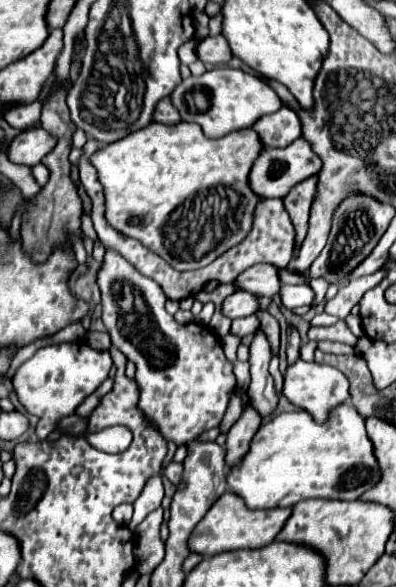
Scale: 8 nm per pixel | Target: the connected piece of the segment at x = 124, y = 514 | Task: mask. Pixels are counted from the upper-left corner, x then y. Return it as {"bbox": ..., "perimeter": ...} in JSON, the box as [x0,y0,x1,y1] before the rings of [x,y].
{"bbox":[114,504,133,526],"perimeter":[[[121,504],[114,510],[114,520],[120,524],[120,526],[126,526],[130,522],[133,514],[133,505],[132,504]]]}

